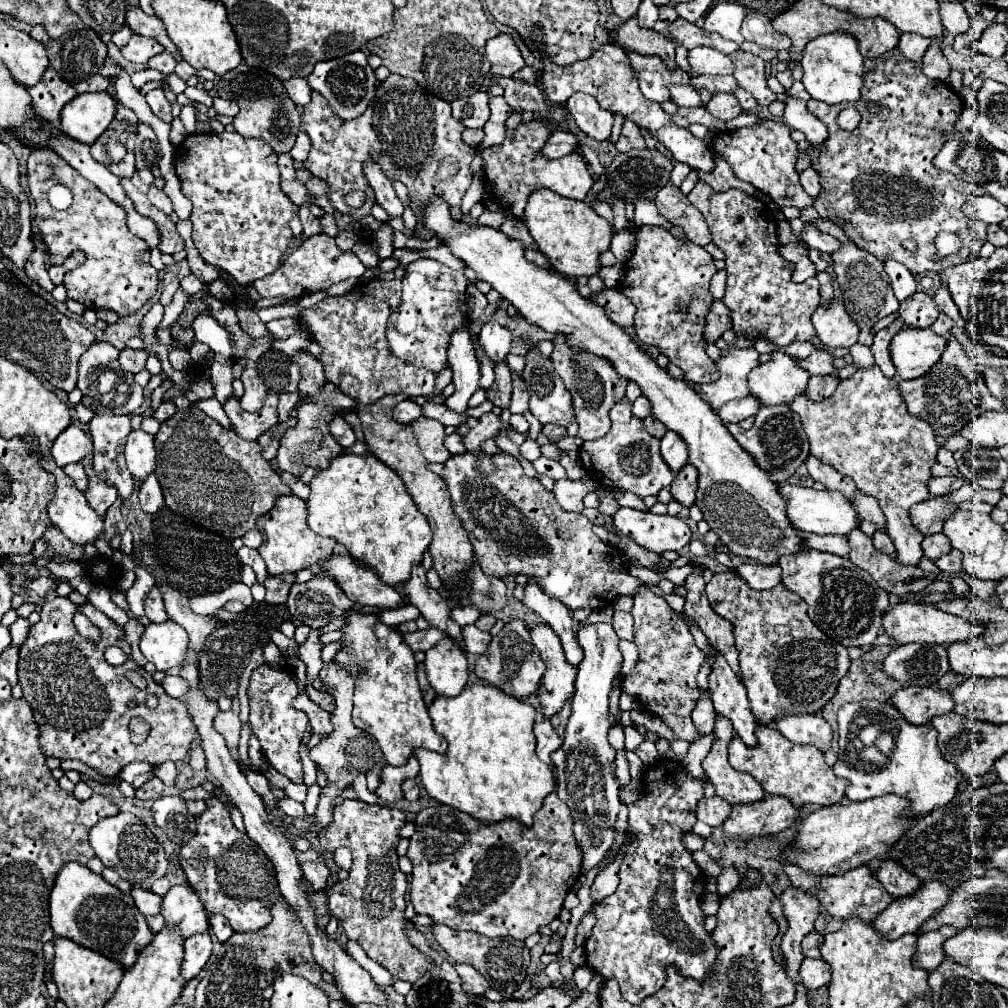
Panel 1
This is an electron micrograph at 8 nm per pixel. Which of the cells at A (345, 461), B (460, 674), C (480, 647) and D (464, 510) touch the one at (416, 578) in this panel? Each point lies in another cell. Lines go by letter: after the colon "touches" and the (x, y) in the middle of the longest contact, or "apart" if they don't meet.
A: touches (410, 572)
B: touches (454, 639)
C: touches (461, 636)
D: apart

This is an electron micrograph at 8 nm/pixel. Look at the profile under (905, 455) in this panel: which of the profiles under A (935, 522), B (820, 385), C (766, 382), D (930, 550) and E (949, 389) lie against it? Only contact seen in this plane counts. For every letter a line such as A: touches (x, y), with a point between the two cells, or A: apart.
A: touches (911, 518)
B: touches (825, 397)
C: touches (795, 398)
D: touches (921, 546)
E: touches (914, 414)

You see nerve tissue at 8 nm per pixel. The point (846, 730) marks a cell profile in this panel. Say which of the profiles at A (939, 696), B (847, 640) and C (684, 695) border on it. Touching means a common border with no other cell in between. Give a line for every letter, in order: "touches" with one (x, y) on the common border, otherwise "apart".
A: touches (913, 723)
B: apart
C: apart

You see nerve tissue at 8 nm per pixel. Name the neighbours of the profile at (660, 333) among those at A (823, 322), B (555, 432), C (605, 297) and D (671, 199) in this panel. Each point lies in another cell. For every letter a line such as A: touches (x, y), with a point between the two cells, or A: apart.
A: apart
B: apart
C: touches (630, 301)
D: touches (695, 243)

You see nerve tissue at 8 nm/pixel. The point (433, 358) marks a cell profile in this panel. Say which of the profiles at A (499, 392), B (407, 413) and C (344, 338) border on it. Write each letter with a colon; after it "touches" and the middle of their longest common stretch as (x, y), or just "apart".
A: apart
B: apart
C: touches (387, 343)

